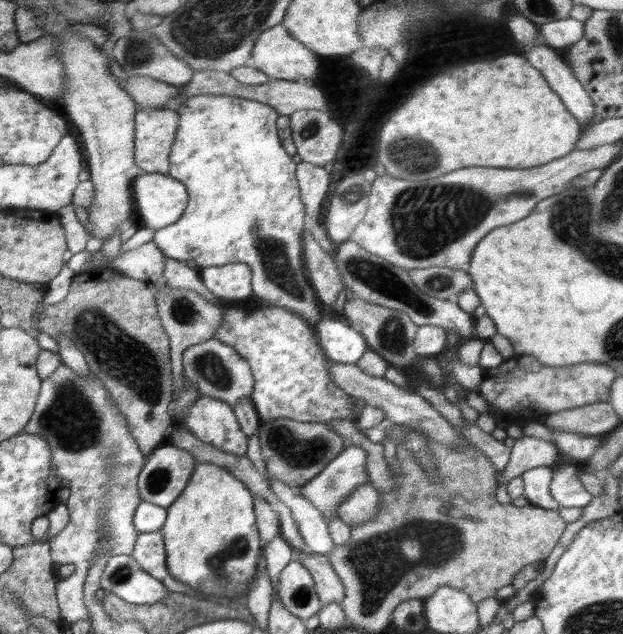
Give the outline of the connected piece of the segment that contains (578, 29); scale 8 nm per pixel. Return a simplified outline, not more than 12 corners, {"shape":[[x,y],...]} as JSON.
{"shape":[[568,17],[538,27],[552,49],[574,45],[584,23]]}

